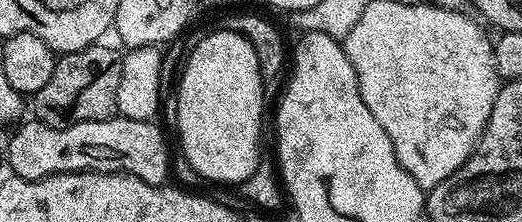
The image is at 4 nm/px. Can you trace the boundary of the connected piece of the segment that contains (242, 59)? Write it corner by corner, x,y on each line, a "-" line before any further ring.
217,27
189,53
181,82
177,85
177,133
181,136
181,149
189,165
209,181
222,181
225,185
240,186
255,171
263,156
261,150
261,116
265,113
265,84
261,82
259,59
255,47
235,31

